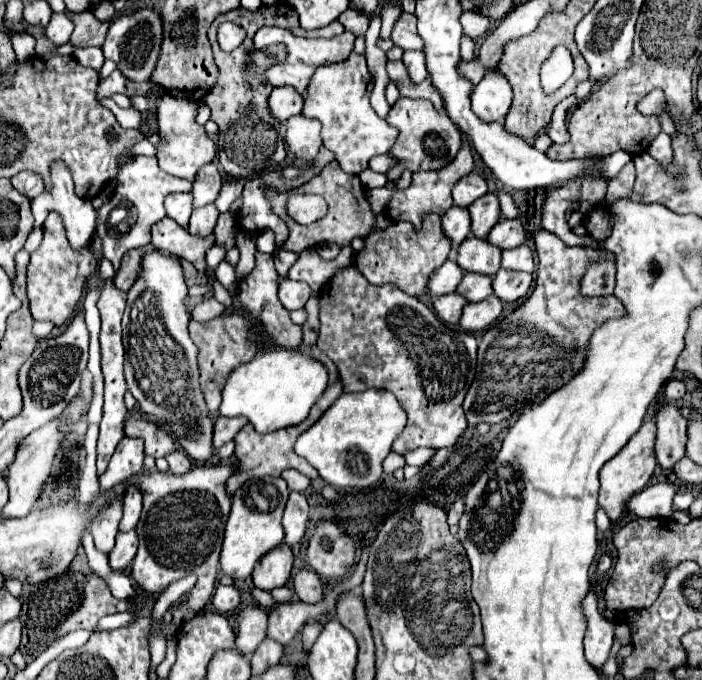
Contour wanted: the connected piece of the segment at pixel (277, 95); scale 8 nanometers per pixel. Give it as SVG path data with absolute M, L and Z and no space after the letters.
M277 86L277 88L273 88L273 92L269 96L271 114L275 118L279 118L281 122L289 120L291 116L301 114L303 104L305 104L303 94L299 94L295 88L289 88L289 86Z

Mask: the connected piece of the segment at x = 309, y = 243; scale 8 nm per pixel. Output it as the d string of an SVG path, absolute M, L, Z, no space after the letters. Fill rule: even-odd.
M333 160L329 162L317 176L313 176L309 182L305 182L303 186L295 188L293 194L319 194L327 200L329 204L329 212L327 216L323 216L321 220L309 224L309 226L301 226L297 224L295 220L287 215L286 212L286 201L289 196L289 192L277 192L275 188L271 186L263 186L265 190L265 196L273 208L273 212L277 216L281 216L281 220L285 220L287 228L289 228L289 238L287 242L283 244L285 250L291 250L291 252L301 252L305 248L313 248L317 244L323 244L323 242L333 242L337 246L349 246L349 242L355 238L355 236L367 236L371 234L373 230L385 230L389 226L389 220L385 214L375 214L371 210L371 204L367 202L367 194L365 194L365 188L361 184L361 180L357 176L351 176L351 174L345 174L339 164ZM345 182L345 184L341 184Z

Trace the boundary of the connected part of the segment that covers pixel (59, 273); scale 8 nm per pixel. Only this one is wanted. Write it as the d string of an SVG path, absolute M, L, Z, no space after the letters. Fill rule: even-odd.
M49 214L43 224L43 242L31 254L31 262L27 266L27 296L33 318L51 320L55 322L55 326L67 324L77 308L77 302L83 296L87 278L97 272L98 264L98 259L93 256L89 247L80 251L71 248L59 214Z

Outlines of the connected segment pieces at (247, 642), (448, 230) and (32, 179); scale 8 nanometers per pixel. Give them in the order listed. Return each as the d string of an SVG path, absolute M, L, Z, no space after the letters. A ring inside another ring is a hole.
M245 608L237 614L235 622L235 648L239 648L245 656L249 656L259 642L265 638L265 628L267 628L269 614L265 608Z
M451 206L441 216L441 224L443 224L443 232L451 238L451 242L455 246L461 244L471 234L471 220L469 220L469 210L467 208Z
M19 172L17 176L11 178L11 184L13 184L13 188L15 188L17 192L25 194L25 196L31 198L31 200L45 190L43 176L37 176L35 172Z

